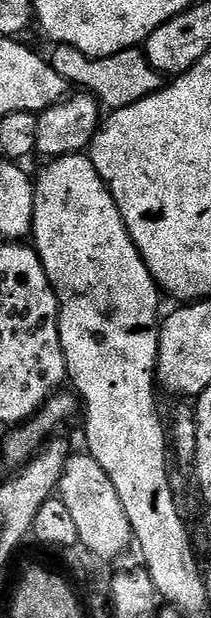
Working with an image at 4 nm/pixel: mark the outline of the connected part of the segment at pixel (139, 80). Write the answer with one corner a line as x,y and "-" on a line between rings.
60,44
50,50
53,70
64,76
68,85
94,96
107,110
133,106
133,102
141,102
141,98
149,98
161,91
165,83
164,73
152,66
142,47
126,48
112,56
86,56
68,44

